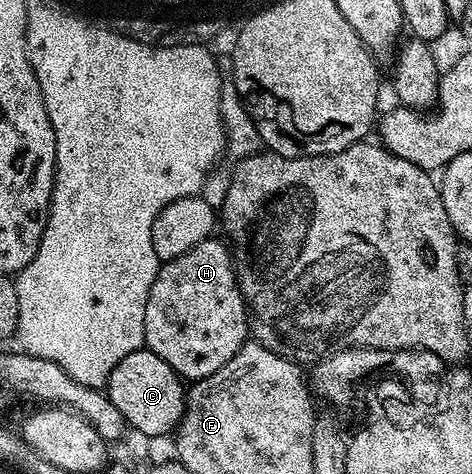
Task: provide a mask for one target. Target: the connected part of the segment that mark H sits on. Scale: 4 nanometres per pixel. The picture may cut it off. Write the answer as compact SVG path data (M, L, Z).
M206 238L182 257L167 260L146 297L144 347L162 357L184 381L218 373L250 339L248 305L236 283L233 252L223 238L216 238Z

